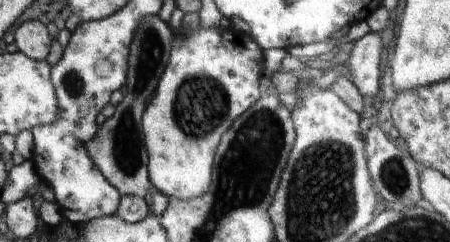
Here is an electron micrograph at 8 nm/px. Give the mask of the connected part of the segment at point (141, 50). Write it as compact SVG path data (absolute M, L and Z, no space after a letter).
M145 16L135 32L128 59L128 80L123 88L123 98L115 106L111 118L99 126L93 141L86 147L97 169L106 176L120 195L130 195L145 199L149 187L148 153L141 120L149 100L153 97L170 60L170 49L174 32L159 16Z

